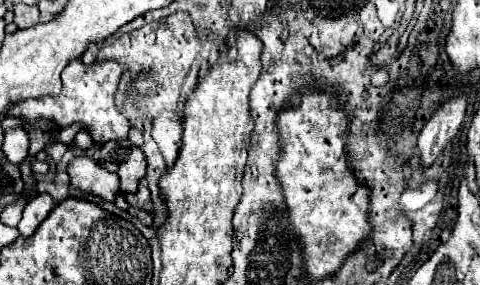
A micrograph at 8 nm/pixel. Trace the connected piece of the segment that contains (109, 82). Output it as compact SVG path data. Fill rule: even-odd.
M72 60L68 68L64 70L62 78L62 92L58 96L42 96L42 98L30 98L20 104L16 104L16 116L22 116L28 122L36 120L52 120L60 126L70 126L74 122L84 122L90 130L92 140L96 142L108 142L108 140L124 140L130 130L130 122L120 116L120 112L114 106L114 92L118 88L120 76L124 68L118 62L106 60L106 62L94 62L86 66L82 60Z

